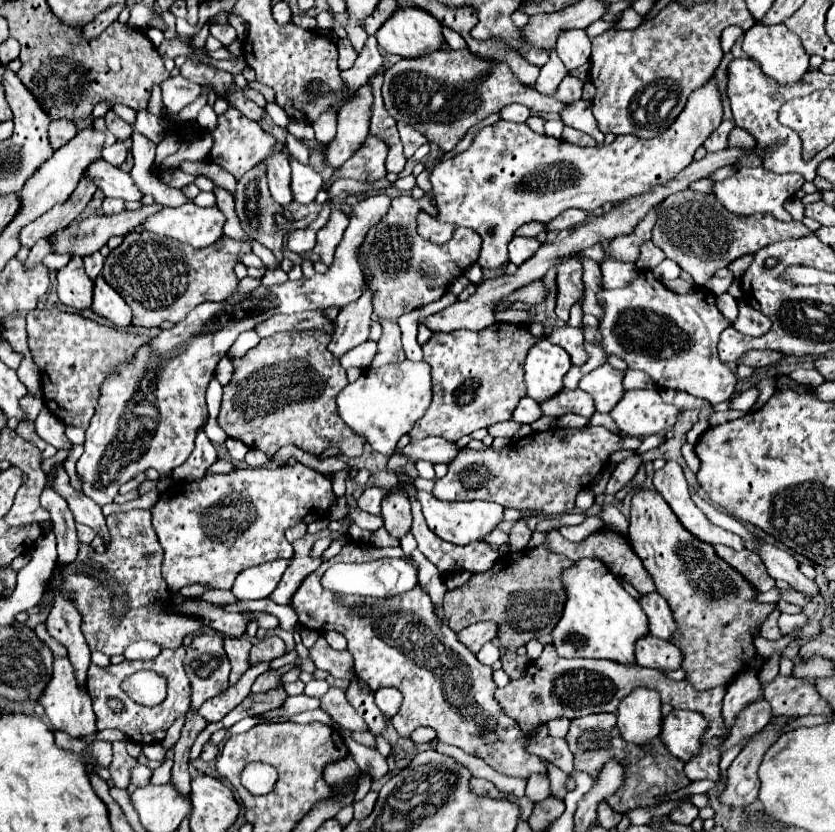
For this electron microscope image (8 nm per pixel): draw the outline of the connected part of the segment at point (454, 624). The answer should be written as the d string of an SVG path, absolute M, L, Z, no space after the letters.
M546 547L502 555L488 571L474 573L462 587L446 591L444 619L452 631L460 631L480 621L496 623L498 641L504 649L502 669L510 675L510 679L520 679L528 663L524 659L518 661L516 649L526 645L530 639L548 637L562 615L566 597L562 593L562 583L558 583L558 573L566 569L566 565L572 565L572 561L550 553Z

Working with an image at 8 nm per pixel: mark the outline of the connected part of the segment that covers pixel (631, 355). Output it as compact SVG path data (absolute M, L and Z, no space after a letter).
M646 269L646 271L640 271L638 277L628 287L600 289L596 293L596 299L600 299L600 303L604 305L602 307L604 315L602 315L600 325L598 325L602 341L600 343L584 343L584 351L588 355L588 361L584 365L572 365L570 367L570 371L564 375L564 387L566 389L576 389L580 377L584 377L592 369L600 367L602 363L606 363L606 359L610 355L618 355L620 359L624 359L628 363L630 369L638 369L638 371L644 371L646 375L650 375L660 389L686 391L694 397L708 399L714 405L722 403L722 401L728 401L734 395L736 377L718 359L718 351L716 351L716 345L720 341L720 333L730 323L718 311L716 299L708 289L696 289L694 293L678 295L678 293L670 291L662 281L658 281L652 271Z

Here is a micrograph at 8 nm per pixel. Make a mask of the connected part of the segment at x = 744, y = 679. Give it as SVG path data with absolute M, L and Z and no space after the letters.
M746 669L746 673L740 673L728 687L726 687L726 697L722 705L722 719L724 719L724 729L730 735L730 729L736 723L736 717L742 709L746 709L752 701L764 699L760 681L756 677L756 669Z

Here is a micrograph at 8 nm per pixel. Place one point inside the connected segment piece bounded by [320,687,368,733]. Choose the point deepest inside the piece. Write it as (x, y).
(333, 701)

